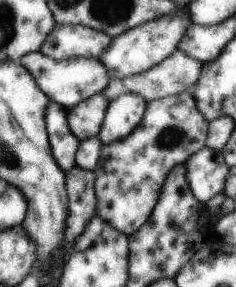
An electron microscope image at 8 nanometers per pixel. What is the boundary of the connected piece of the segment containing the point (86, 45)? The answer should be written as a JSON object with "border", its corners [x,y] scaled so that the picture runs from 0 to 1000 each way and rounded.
{"border":[[[254,87],[199,125],[169,181],[229,209],[364,199],[419,213],[479,129],[347,87]]]}

